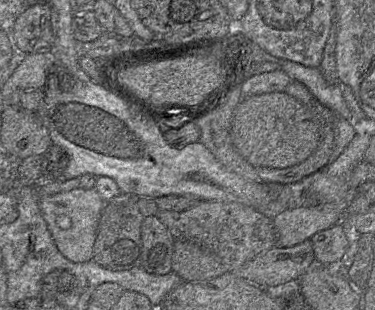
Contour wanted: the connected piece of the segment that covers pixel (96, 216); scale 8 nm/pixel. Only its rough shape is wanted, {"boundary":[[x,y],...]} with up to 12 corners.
{"boundary":[[79,187],[39,198],[55,245],[92,260],[104,200]]}

